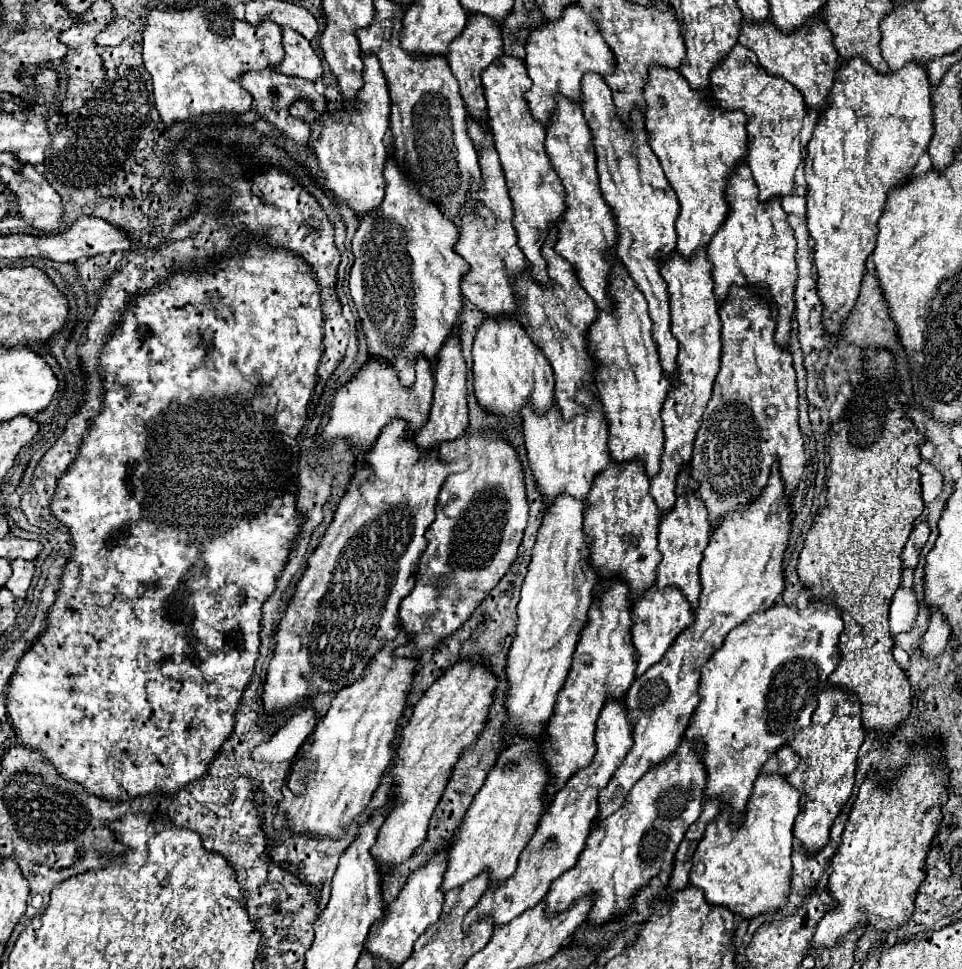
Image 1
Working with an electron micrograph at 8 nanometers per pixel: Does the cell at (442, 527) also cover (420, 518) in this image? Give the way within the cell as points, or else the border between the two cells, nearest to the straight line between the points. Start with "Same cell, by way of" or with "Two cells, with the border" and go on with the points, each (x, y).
Two cells, with the border (405, 598), (415, 589), (421, 554), (423, 554), (428, 544), (425, 534), (429, 526), (435, 521), (436, 505), (441, 486), (451, 474), (457, 472)

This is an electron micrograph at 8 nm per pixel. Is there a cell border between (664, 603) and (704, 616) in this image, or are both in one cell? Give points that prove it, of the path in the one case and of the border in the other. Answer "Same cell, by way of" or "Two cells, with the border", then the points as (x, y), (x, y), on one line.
Two cells, with the border (636, 677), (641, 677), (646, 671), (650, 671), (655, 664), (658, 664), (663, 659), (667, 650), (675, 643), (677, 636), (693, 623), (694, 609)

